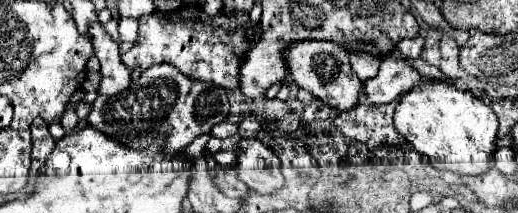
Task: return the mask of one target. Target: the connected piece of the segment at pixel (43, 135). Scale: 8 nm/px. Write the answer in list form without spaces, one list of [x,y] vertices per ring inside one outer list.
[[[35,120],[31,124],[31,136],[33,136],[33,154],[31,154],[31,170],[33,174],[39,172],[39,168],[45,164],[45,156],[53,150],[53,136],[47,130],[47,122],[45,120]]]

